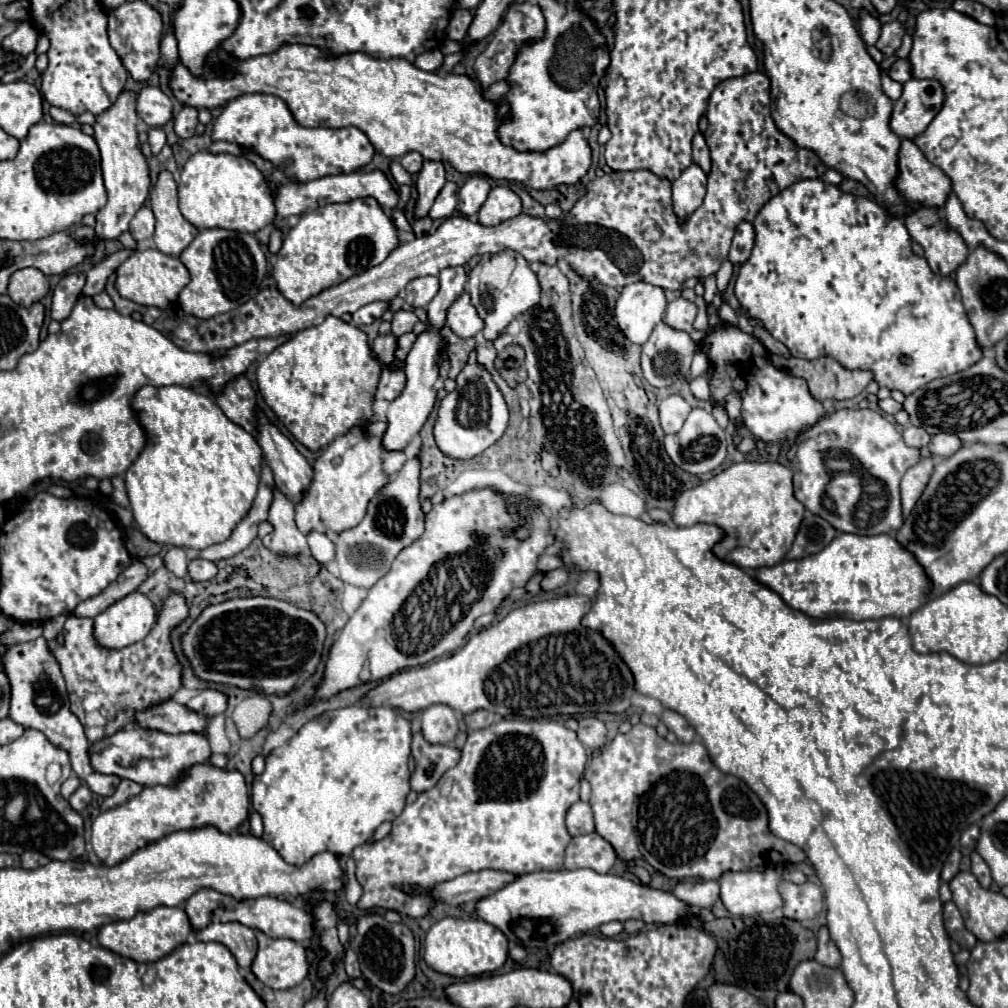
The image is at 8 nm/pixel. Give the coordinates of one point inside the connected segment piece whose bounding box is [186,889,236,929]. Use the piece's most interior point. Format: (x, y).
(199, 907)

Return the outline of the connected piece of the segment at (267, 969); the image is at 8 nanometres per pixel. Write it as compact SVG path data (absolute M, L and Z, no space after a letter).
M254 931L258 939L258 955L252 973L272 989L296 987L308 975L306 947L292 939L272 939L262 931Z

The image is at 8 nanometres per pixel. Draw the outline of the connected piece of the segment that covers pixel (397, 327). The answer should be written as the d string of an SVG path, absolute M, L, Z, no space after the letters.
M404 309L396 311L394 319L392 319L392 335L400 337L402 333L412 331L412 327L414 327L416 321L418 321L418 317L412 311L404 311Z

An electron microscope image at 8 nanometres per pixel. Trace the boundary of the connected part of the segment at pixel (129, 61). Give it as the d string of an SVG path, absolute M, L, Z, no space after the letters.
M128 1L118 9L110 11L108 19L108 37L110 45L122 59L124 67L136 81L146 81L160 59L160 35L162 35L162 19L158 11L154 11L146 1Z

